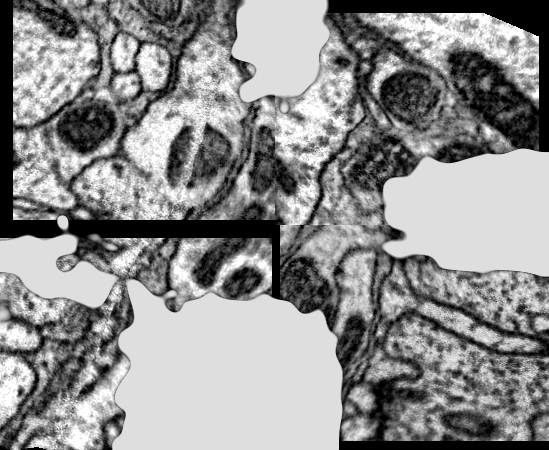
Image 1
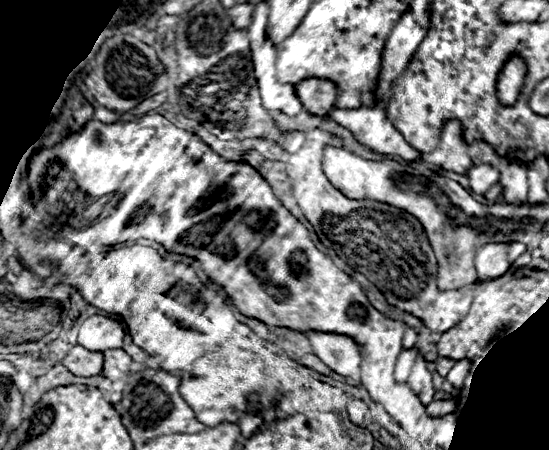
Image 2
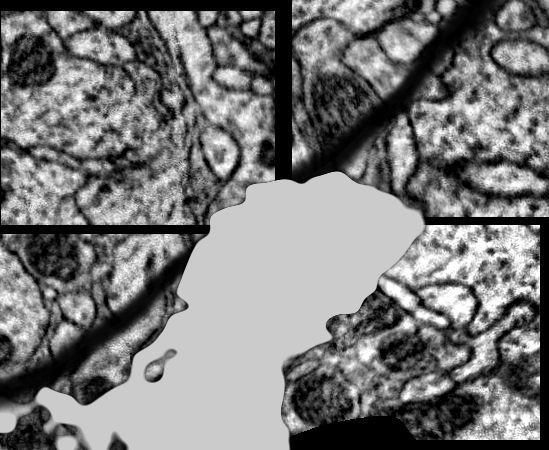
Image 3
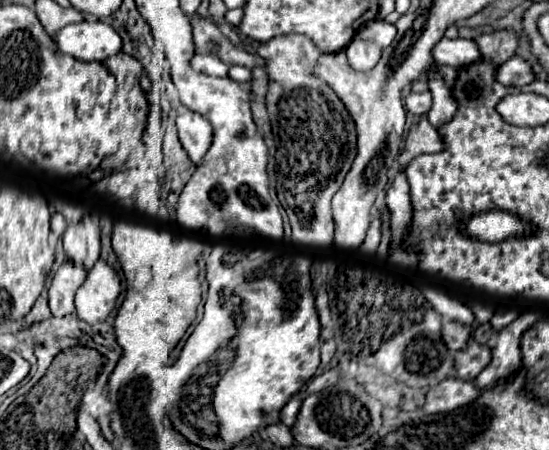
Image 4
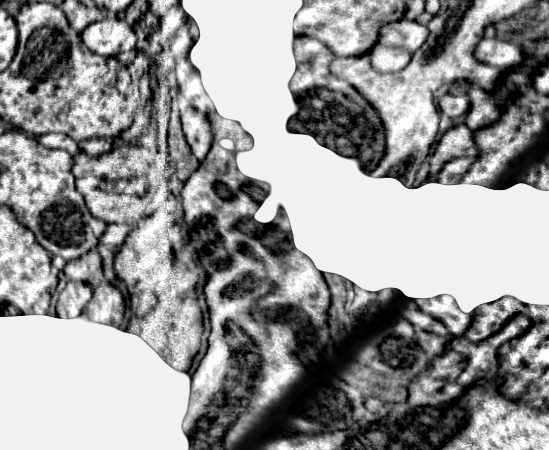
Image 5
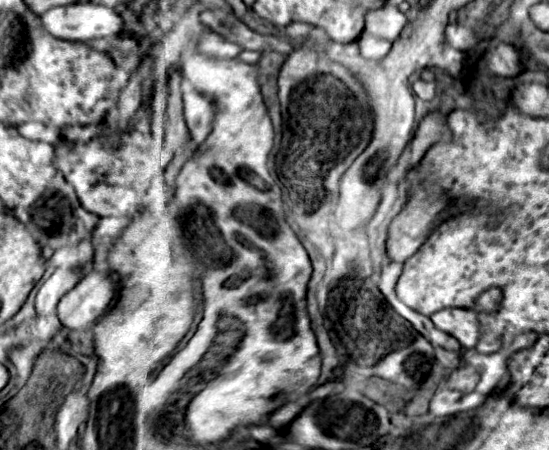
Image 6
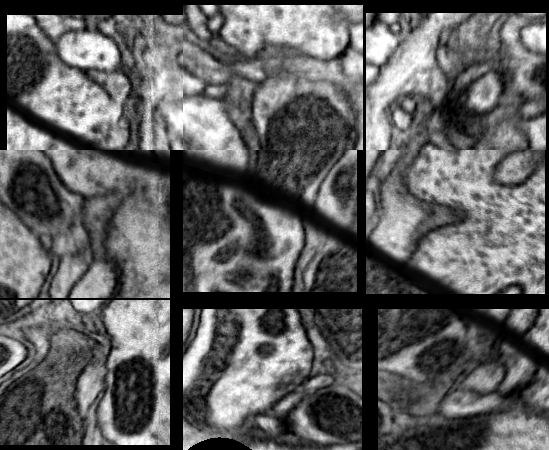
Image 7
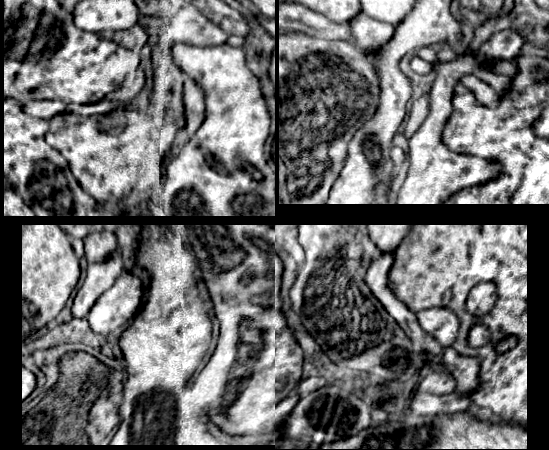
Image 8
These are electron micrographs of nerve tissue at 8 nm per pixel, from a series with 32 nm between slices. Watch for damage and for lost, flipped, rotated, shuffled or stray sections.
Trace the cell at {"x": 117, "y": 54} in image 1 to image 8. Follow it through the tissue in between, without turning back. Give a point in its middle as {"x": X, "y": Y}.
{"x": 100, "y": 279}

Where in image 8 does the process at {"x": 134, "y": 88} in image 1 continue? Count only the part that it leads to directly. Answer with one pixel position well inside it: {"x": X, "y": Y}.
{"x": 100, "y": 245}

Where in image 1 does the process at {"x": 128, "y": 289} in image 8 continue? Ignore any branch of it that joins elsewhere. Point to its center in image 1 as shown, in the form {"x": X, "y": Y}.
{"x": 154, "y": 63}

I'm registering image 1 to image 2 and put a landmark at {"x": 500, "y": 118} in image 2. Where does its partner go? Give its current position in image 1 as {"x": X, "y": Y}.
{"x": 426, "y": 411}

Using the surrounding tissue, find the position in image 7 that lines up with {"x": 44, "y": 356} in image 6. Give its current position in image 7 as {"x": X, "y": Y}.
{"x": 63, "y": 336}

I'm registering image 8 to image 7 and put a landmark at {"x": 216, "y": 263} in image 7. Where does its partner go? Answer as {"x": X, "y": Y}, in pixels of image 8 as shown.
{"x": 238, "y": 288}

